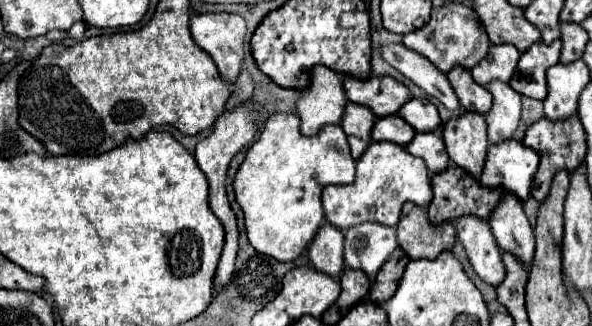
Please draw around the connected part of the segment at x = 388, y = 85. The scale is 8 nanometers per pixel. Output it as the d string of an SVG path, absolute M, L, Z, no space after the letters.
M390 76L384 78L368 78L368 80L356 80L356 78L344 78L344 90L346 98L354 104L368 106L378 118L396 114L410 98L410 90L396 82Z

